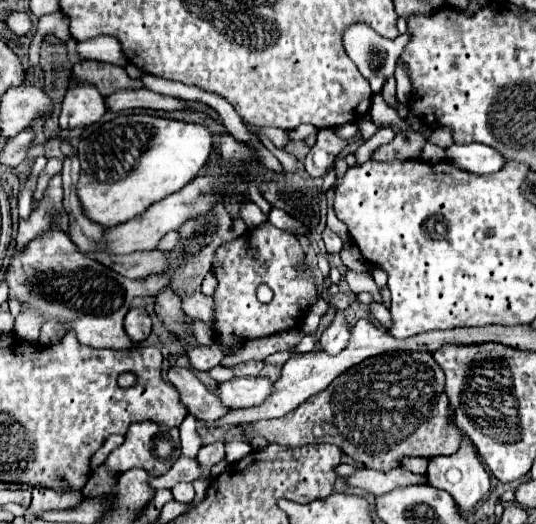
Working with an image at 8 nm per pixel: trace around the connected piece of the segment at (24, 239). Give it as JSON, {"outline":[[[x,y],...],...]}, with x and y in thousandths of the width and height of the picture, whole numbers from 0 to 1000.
{"outline":[[[97,336],[82,378],[71,385],[71,397],[60,405],[52,420],[37,420],[34,435],[34,477],[45,477],[52,462],[60,462],[71,447],[90,435],[108,435],[127,443],[127,408],[116,393],[116,336]]]}

